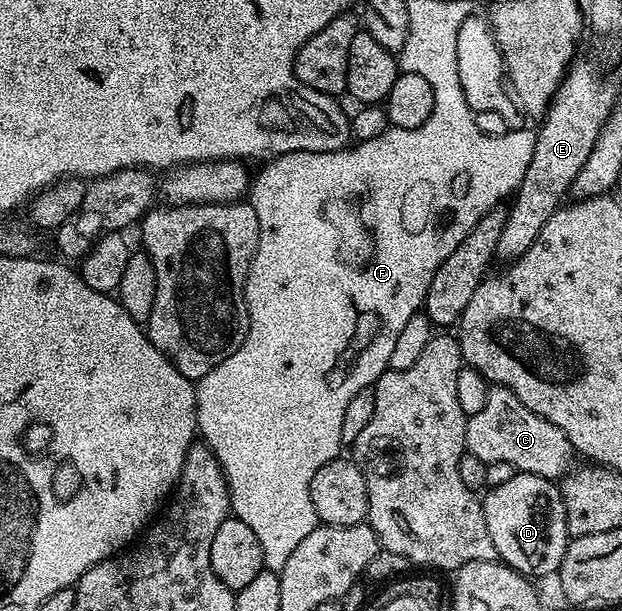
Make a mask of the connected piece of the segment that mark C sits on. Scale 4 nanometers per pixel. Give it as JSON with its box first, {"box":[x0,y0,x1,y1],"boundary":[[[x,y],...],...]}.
{"box":[464,386,574,481],"boundary":[[[489,386],[486,405],[468,416],[464,445],[467,454],[478,457],[478,461],[486,464],[506,461],[518,473],[543,479],[559,481],[574,467],[574,452],[566,433],[546,421],[546,417],[538,417],[538,413],[526,409],[509,387]]]}

